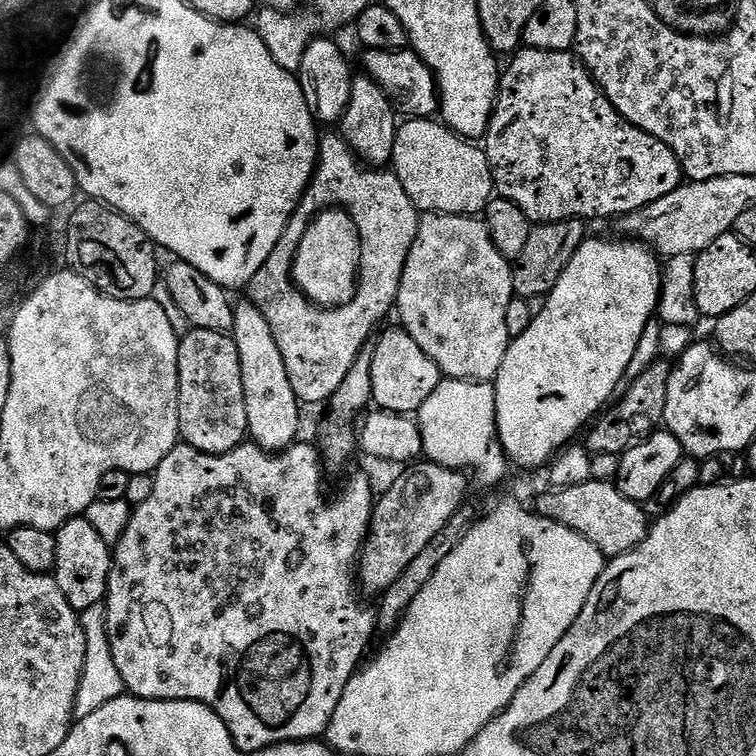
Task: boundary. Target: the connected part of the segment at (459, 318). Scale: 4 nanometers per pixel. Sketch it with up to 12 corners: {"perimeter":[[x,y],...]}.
{"perimeter":[[421,215],[395,311],[449,380],[495,381],[516,296],[483,219]]}

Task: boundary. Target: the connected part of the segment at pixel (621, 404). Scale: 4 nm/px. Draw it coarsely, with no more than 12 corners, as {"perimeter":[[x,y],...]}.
{"perimeter":[[649,366],[587,429],[619,458],[663,425],[669,371]]}

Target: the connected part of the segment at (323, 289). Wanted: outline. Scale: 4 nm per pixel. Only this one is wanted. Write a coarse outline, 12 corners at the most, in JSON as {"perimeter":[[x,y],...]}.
{"perimeter":[[344,209],[312,220],[292,259],[320,307],[352,300],[360,246]]}

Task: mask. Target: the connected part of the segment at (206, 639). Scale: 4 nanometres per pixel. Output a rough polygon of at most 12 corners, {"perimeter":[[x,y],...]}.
{"perimeter":[[177,444],[114,545],[139,700],[245,754],[365,659],[372,484]]}

